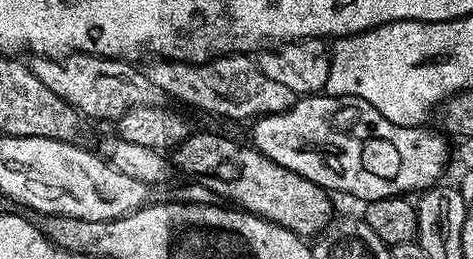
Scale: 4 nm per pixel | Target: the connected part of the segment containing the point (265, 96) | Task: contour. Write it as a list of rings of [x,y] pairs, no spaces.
[[[225,54],[211,62],[172,62],[154,60],[145,73],[167,99],[175,98],[188,106],[195,106],[206,114],[219,114],[222,118],[262,118],[265,114],[279,114],[292,108],[296,95],[284,84],[264,76],[257,61],[244,54]]]

